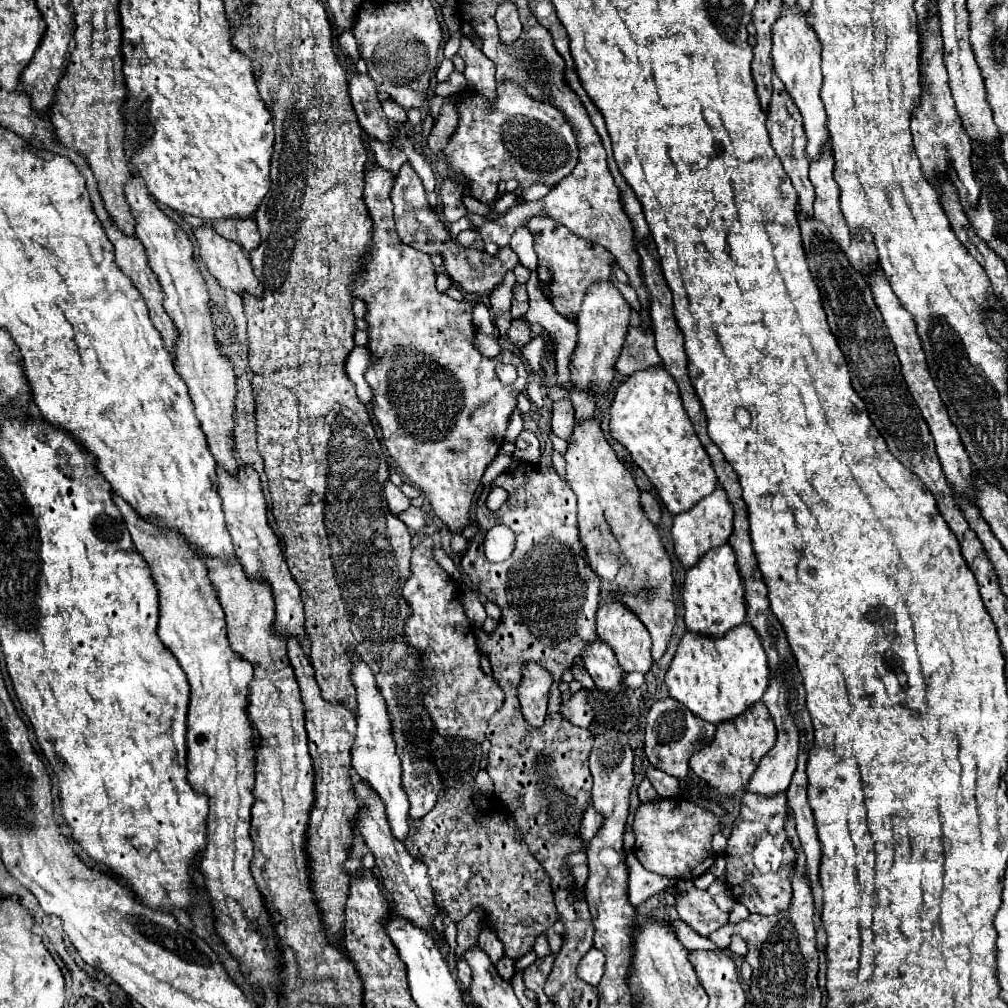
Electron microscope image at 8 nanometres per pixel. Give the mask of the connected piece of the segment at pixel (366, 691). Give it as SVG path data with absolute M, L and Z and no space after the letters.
M353 655L353 685L357 689L357 739L353 747L353 769L357 775L383 799L387 809L387 819L391 825L393 835L399 841L405 841L409 831L409 799L405 797L405 791L401 789L401 759L395 753L395 741L391 737L391 721L387 717L385 701L375 685L375 677L371 669L361 663L357 655Z

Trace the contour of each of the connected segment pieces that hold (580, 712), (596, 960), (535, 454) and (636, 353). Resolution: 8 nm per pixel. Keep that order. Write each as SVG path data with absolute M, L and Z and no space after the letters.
M579 691L571 699L567 699L565 705L561 707L561 713L573 725L587 729L591 725L591 721L593 721L593 707L587 701L587 691Z
M589 949L583 959L579 961L577 967L577 975L581 981L589 983L589 985L597 985L601 975L603 975L603 965L605 965L605 957L599 949Z
M523 431L515 443L513 457L529 463L539 463L541 449L539 449L539 439L531 431Z
M629 327L621 355L615 363L615 371L625 371L625 377L629 377L641 369L649 369L655 365L661 365L661 357L655 349L653 333L645 327Z

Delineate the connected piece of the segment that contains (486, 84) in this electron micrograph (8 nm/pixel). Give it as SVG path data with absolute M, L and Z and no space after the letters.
M467 37L461 39L459 55L465 61L465 77L469 87L483 95L487 101L497 99L497 79L495 79L495 63L481 53Z

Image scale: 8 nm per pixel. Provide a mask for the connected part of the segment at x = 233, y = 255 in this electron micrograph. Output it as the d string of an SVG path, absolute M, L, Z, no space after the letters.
M207 225L195 229L195 239L199 243L201 259L223 289L239 295L249 293L259 299L263 297L263 285L253 275L247 253L237 243L225 241Z

